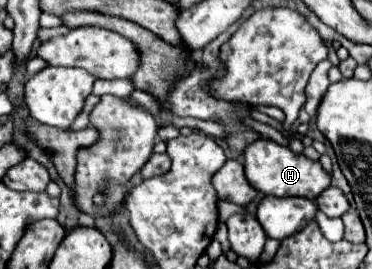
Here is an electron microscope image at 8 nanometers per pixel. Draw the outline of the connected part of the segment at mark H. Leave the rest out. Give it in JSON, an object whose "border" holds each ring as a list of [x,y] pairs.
{"border":[[[257,139],[243,151],[245,177],[257,191],[275,197],[307,197],[315,199],[323,189],[329,187],[331,177],[325,173],[319,161],[311,161],[305,155],[293,153],[289,147],[283,147],[271,139]]]}

